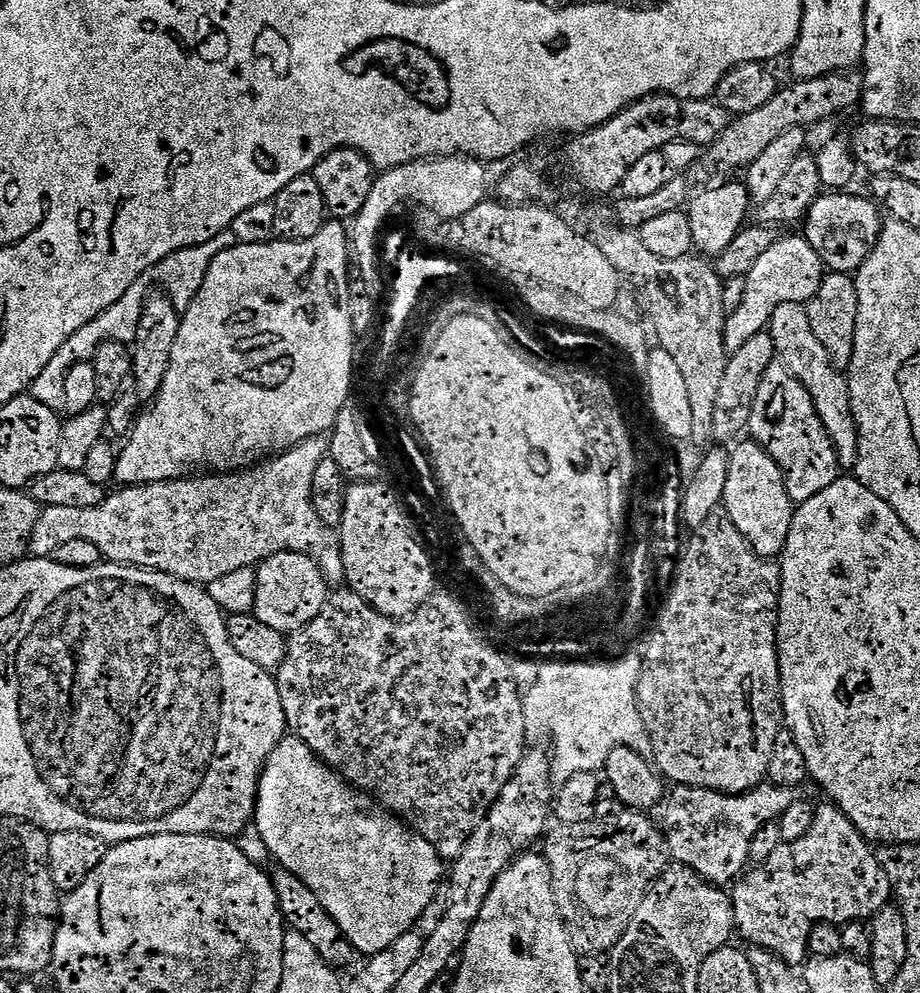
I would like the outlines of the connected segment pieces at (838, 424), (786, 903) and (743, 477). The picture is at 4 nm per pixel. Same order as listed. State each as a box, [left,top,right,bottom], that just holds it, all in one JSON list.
[[769,311,857,471],[730,807,892,964],[722,443,794,558]]

